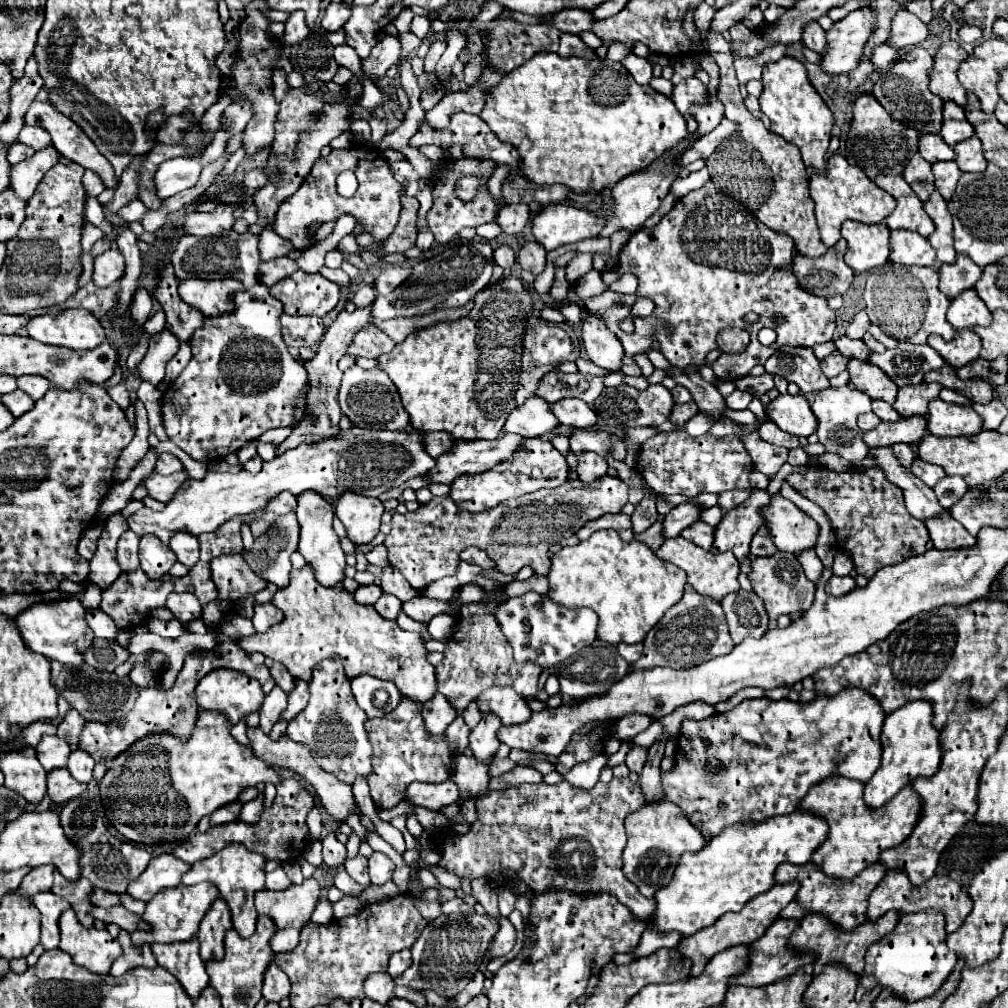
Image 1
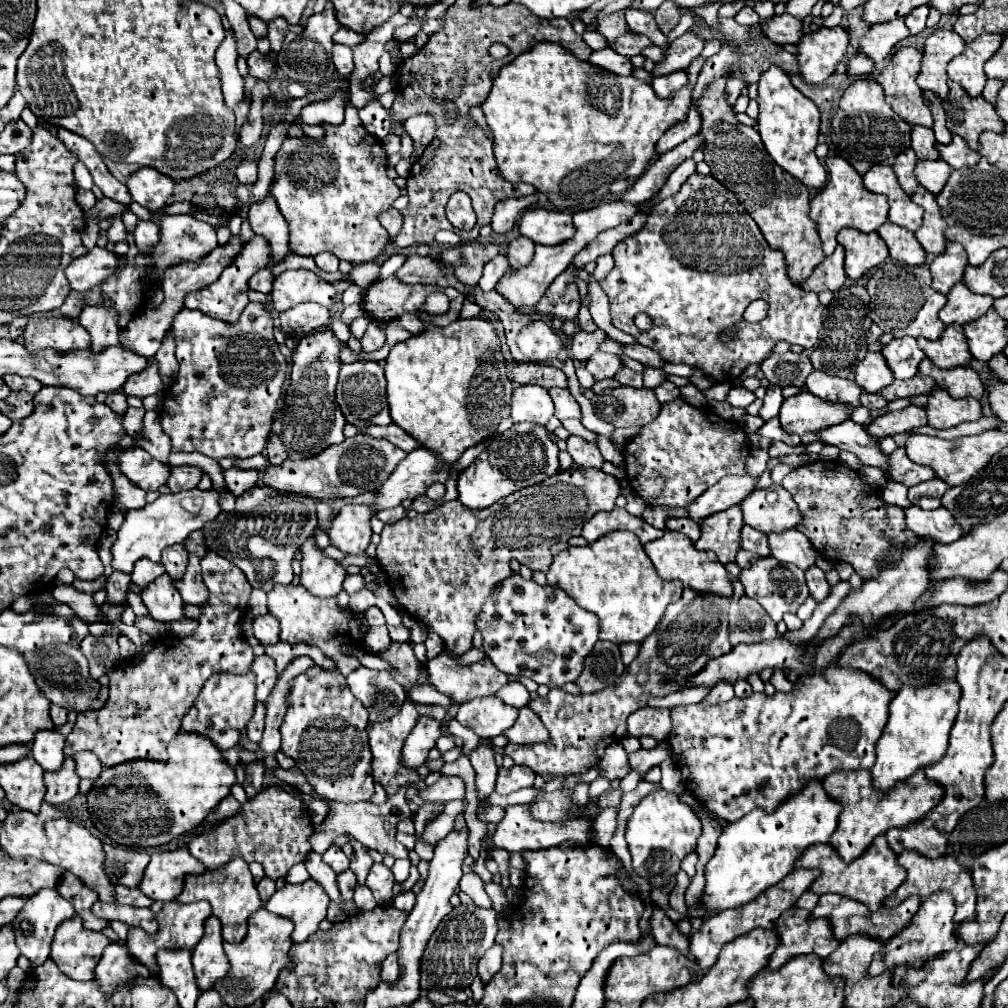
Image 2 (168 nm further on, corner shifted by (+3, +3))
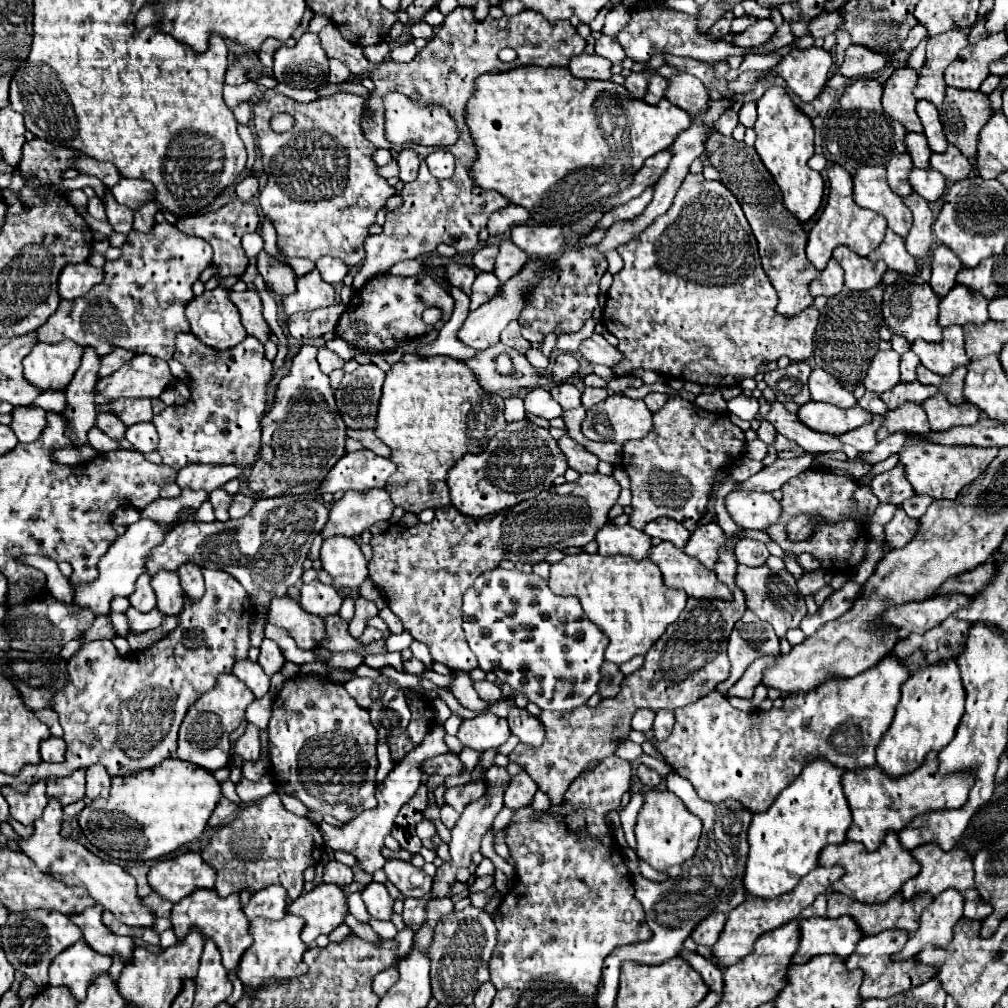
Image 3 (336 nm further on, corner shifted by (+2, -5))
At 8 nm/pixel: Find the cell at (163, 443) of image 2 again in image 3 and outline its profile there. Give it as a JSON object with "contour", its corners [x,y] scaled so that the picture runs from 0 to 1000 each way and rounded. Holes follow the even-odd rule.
{"contour":[[[140,419],[140,421],[132,421],[126,425],[126,431],[124,435],[132,440],[132,444],[140,450],[148,450],[148,448],[154,448],[156,446],[156,438],[158,438],[158,433],[156,433],[156,427],[150,419]]]}

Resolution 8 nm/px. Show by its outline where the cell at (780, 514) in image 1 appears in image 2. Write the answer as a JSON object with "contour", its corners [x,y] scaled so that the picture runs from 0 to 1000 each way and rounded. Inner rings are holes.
{"contour":[[[772,480],[762,484],[752,484],[742,490],[736,500],[738,520],[758,528],[758,530],[774,530],[778,526],[790,524],[794,518],[794,508],[786,492]]]}

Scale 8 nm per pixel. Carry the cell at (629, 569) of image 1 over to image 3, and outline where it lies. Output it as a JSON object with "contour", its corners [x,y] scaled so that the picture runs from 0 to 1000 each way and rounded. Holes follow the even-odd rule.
{"contour":[[[582,548],[561,552],[557,558],[547,560],[545,583],[551,589],[574,593],[582,613],[588,615],[588,619],[592,619],[598,625],[598,629],[604,633],[604,639],[600,643],[600,655],[608,659],[618,659],[632,649],[640,649],[660,629],[662,621],[674,613],[682,597],[680,587],[660,583],[656,575],[656,565],[644,554],[630,556],[626,552],[594,552]]]}

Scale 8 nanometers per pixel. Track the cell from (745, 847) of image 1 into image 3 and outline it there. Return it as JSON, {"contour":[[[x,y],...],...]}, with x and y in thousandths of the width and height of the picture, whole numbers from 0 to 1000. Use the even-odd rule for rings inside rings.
{"contour":[[[807,754],[799,760],[795,770],[771,790],[761,806],[747,808],[741,825],[743,849],[737,869],[741,889],[769,891],[785,885],[791,875],[811,859],[811,849],[820,837],[838,835],[844,804],[834,782],[836,766],[836,762],[820,754]]]}

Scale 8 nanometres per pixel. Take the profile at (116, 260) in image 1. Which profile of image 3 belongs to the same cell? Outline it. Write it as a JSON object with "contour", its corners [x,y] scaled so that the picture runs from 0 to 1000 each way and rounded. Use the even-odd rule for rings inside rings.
{"contour":[[[88,260],[82,262],[68,262],[61,270],[59,278],[59,292],[64,298],[72,298],[84,294],[94,282],[98,282],[104,274],[102,266],[94,266]]]}

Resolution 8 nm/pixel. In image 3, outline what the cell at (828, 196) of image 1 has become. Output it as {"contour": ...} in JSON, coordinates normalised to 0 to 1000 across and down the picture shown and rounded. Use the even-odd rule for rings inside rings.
{"contour":[[[826,163],[820,169],[820,175],[822,175],[820,202],[818,202],[813,218],[807,222],[807,226],[803,230],[803,240],[801,240],[801,254],[811,268],[816,268],[820,264],[820,260],[824,258],[824,250],[834,242],[842,244],[852,254],[862,254],[874,242],[878,228],[880,228],[878,214],[864,210],[864,208],[858,208],[858,206],[848,202],[848,198],[846,198],[846,175],[838,167],[834,167],[832,163]]]}

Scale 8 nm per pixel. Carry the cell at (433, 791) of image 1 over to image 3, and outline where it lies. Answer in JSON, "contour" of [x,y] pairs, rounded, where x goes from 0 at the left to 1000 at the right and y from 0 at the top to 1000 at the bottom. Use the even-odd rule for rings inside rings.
{"contour":[[[465,776],[465,778],[459,778],[459,780],[451,780],[451,782],[443,782],[441,784],[441,798],[447,800],[449,804],[453,804],[455,808],[459,806],[459,802],[473,794],[475,790],[479,790],[481,786],[481,778],[479,776]]]}

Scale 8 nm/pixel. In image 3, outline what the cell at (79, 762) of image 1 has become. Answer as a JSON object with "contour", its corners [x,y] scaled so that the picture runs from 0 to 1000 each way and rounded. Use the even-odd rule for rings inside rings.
{"contour":[[[100,758],[88,760],[86,762],[86,786],[84,786],[84,790],[88,794],[106,792],[108,790],[108,782],[110,782],[110,772],[108,772],[106,764]]]}

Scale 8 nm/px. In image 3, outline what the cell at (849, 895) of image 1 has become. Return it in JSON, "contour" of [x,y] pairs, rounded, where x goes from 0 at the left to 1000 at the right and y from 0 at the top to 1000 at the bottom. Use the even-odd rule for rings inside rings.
{"contour":[[[880,825],[878,833],[874,835],[874,839],[868,845],[860,845],[858,839],[850,837],[850,835],[818,839],[813,847],[813,859],[834,859],[838,863],[838,867],[826,877],[826,885],[834,885],[856,897],[880,895],[882,891],[886,891],[888,887],[894,885],[894,879],[902,871],[910,869],[910,865],[912,865],[912,857],[906,853],[906,849],[902,845],[898,845],[892,839],[888,825]]]}

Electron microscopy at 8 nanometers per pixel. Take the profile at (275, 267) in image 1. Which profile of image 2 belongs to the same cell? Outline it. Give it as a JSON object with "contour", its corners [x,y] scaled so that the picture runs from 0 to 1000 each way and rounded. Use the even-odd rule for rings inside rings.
{"contour":[[[258,266],[254,272],[250,272],[250,276],[246,278],[246,284],[248,288],[256,288],[260,292],[268,292],[270,288],[270,270],[268,266]]]}

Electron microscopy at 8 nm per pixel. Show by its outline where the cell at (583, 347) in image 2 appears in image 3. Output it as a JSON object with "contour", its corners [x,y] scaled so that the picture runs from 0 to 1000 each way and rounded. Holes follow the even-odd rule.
{"contour":[[[557,349],[553,355],[551,355],[551,361],[549,361],[549,367],[547,367],[547,377],[549,379],[559,379],[561,375],[572,371],[576,359],[570,351],[564,351],[564,349]]]}

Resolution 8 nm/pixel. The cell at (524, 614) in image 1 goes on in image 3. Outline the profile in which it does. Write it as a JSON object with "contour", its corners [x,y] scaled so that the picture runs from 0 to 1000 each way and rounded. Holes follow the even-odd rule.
{"contour":[[[489,563],[477,569],[459,591],[459,611],[459,625],[465,643],[475,655],[475,663],[489,667],[493,675],[507,679],[535,702],[568,704],[572,700],[578,700],[580,694],[592,687],[592,677],[596,675],[594,663],[598,657],[598,645],[604,635],[600,635],[600,629],[592,621],[588,621],[580,607],[576,607],[572,593],[549,589],[543,577],[533,569],[523,569],[513,563]]]}

